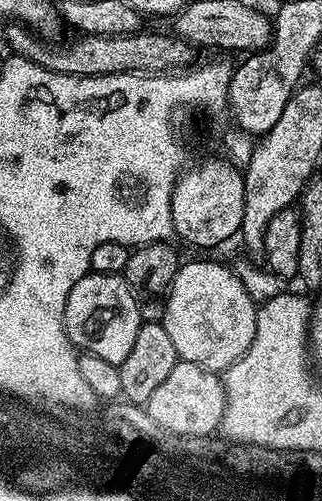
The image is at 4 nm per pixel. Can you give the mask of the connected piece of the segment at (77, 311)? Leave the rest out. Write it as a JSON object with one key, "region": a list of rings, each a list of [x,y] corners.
{"region":[[[89,271],[79,278],[79,282],[75,282],[75,286],[71,286],[71,294],[67,294],[66,341],[82,353],[120,366],[127,354],[131,354],[131,346],[135,344],[143,323],[141,308],[137,303],[138,297],[129,288],[124,275]]]}

